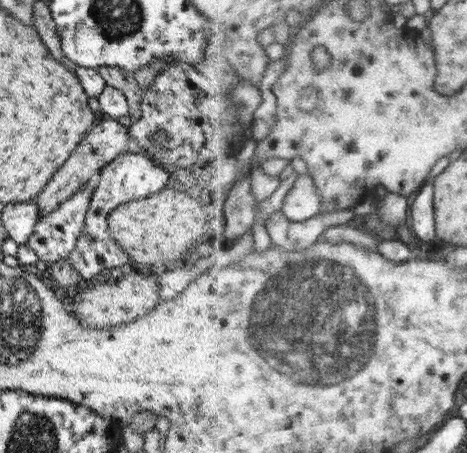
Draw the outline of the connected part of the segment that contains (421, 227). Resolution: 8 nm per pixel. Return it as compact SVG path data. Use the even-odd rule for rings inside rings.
M428 182L419 190L412 202L412 223L414 233L421 240L429 242L429 248L439 240L435 218L434 186Z

